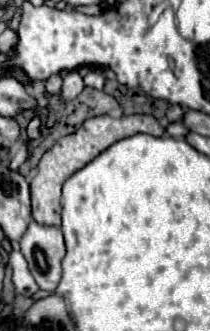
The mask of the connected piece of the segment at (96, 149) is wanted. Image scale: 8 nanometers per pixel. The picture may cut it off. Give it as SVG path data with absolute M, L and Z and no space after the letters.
M96 116L86 120L74 134L60 138L40 160L38 172L34 180L30 182L30 192L32 192L32 216L38 224L46 226L60 226L60 188L64 182L84 168L90 160L94 160L100 152L104 152L108 146L112 146L118 140L130 138L134 134L152 134L152 136L166 136L166 128L158 124L156 118L152 116L122 116L122 118L112 118L112 116Z

